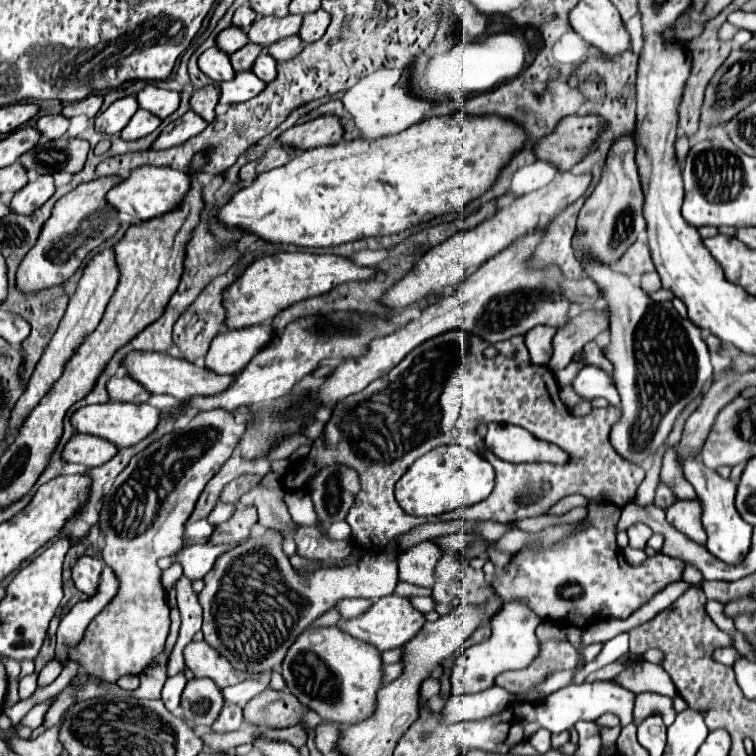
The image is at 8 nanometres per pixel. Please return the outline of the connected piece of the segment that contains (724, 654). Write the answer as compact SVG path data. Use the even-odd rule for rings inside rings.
M724 647L724 649L716 649L714 651L714 659L716 661L720 661L720 663L724 663L724 665L734 665L738 659L742 659L744 655L742 653L738 653L734 647Z

